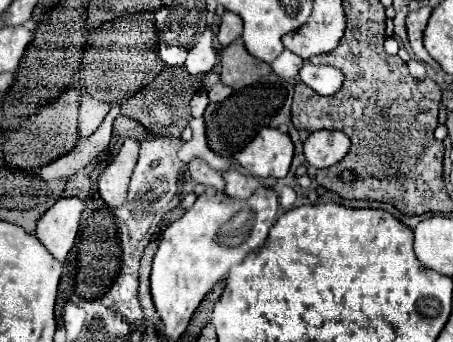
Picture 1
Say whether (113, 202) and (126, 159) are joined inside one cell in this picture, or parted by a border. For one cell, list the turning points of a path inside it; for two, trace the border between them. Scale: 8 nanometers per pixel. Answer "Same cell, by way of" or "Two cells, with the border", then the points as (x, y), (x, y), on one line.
Same cell, by way of (115, 181)

